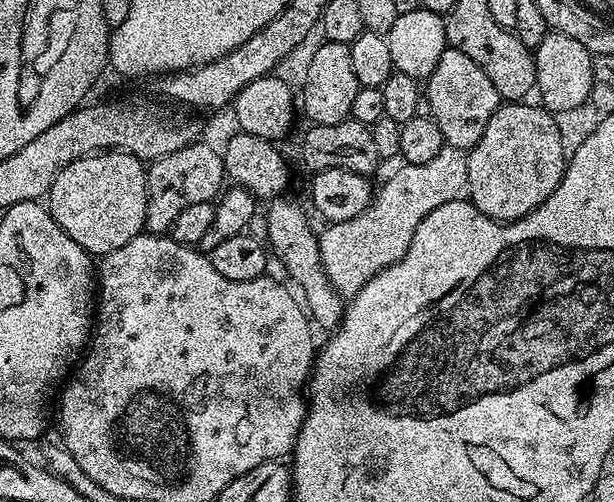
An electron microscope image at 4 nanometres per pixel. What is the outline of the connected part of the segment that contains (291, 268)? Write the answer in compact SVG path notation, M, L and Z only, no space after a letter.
M283 196L271 201L266 210L266 238L268 250L271 255L278 257L280 265L286 269L286 274L302 289L301 301L312 319L313 325L319 331L333 332L338 329L344 313L344 299L338 293L328 276L322 270L320 248L318 247L318 234L310 227L306 214L290 199Z

